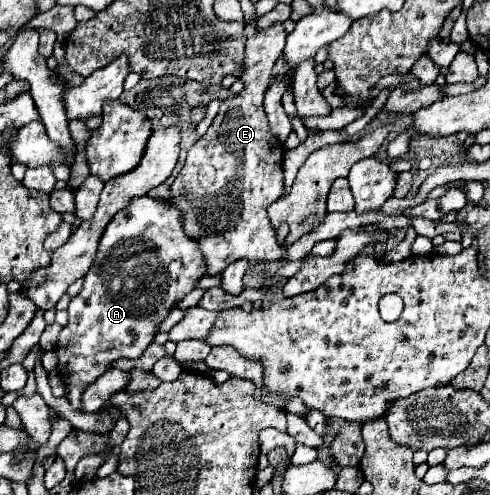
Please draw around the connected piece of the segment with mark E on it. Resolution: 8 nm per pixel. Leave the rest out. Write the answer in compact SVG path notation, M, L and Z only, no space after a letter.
M272 25L268 31L258 31L252 39L246 41L246 57L240 81L244 89L222 101L218 115L214 117L212 125L208 127L206 135L196 141L186 157L186 163L174 183L170 185L170 197L162 199L168 205L180 209L182 229L186 235L198 241L198 249L206 261L206 275L214 277L222 273L232 261L246 259L246 261L260 261L260 259L302 259L310 253L310 249L322 239L336 239L346 229L356 229L360 225L376 223L380 229L414 227L418 235L436 237L446 233L460 233L462 245L470 247L474 233L472 227L464 221L454 223L434 223L434 221L415 217L409 219L404 215L382 215L380 211L370 213L328 213L318 229L303 235L290 247L282 249L276 241L276 233L270 225L266 215L266 207L274 203L284 193L284 175L282 175L282 145L278 145L278 137L270 133L270 125L264 113L264 93L270 85L272 67L278 61L284 49L286 33L282 25Z

